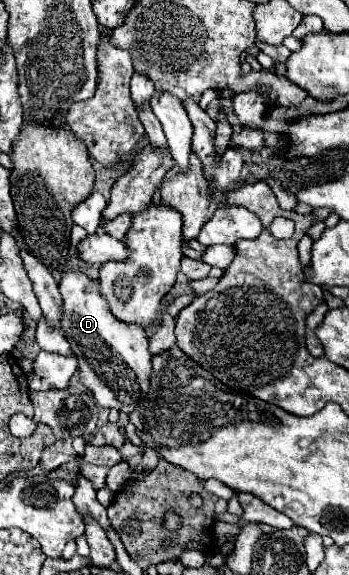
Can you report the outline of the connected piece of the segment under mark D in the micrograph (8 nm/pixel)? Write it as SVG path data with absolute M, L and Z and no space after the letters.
M65 271L59 281L63 297L61 331L79 359L81 383L93 393L99 407L131 411L149 393L151 351L143 327L129 325L113 317L109 303L99 293L99 285L79 271Z

